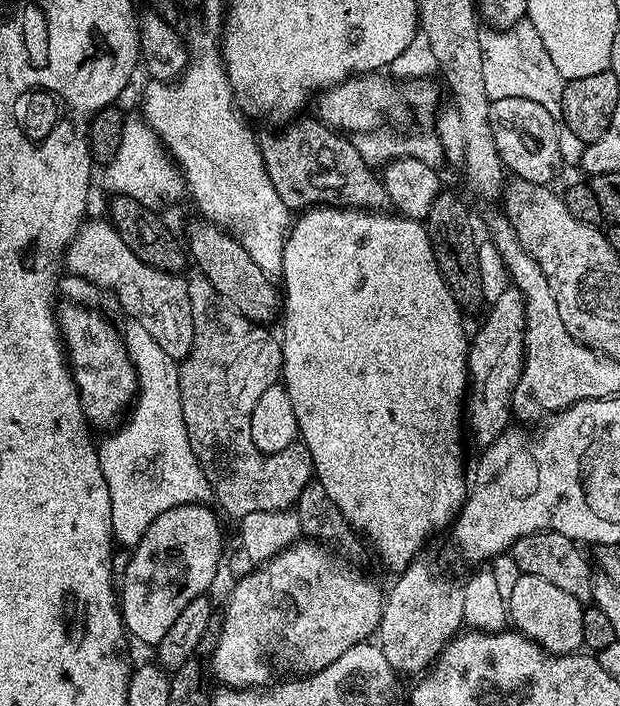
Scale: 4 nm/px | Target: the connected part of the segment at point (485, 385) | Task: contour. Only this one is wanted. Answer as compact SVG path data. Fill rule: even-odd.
M510 286L487 310L484 325L476 336L474 332L475 346L468 350L470 391L466 396L466 424L472 427L472 436L480 446L493 444L513 419L512 395L524 369L528 330L524 295L515 286ZM476 344L480 348L476 348Z

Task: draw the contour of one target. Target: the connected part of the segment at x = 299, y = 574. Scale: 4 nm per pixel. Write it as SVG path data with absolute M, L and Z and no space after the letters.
M301 539L295 542L286 549L273 557L272 560L267 560L259 566L253 567L250 575L239 577L235 582L236 585L232 588L232 593L228 596L228 605L224 608L224 625L220 628L220 637L216 640L216 649L212 652L212 668L210 664L210 672L217 676L221 681L221 685L230 688L254 688L259 689L261 686L267 685L273 679L272 664L268 661L268 655L271 652L277 652L278 655L284 656L288 652L288 644L296 651L296 660L304 668L309 668L309 673L320 673L326 665L334 662L336 658L342 656L356 643L371 641L377 635L380 619L382 618L382 610L384 609L384 598L386 595L385 589L379 588L374 581L368 576L363 576L360 572L351 572L344 564L339 564L334 557L331 556L329 549L323 543L313 542L311 539Z

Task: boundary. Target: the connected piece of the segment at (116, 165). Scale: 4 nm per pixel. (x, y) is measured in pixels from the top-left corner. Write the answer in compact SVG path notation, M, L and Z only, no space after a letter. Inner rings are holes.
M125 119L118 154L103 169L104 188L112 196L129 196L144 208L153 207L152 200L170 200L182 192L182 176L171 155L152 127L143 119Z

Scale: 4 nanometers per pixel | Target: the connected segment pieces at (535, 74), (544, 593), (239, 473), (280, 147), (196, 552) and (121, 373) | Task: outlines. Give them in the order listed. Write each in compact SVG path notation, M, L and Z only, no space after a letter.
M522 19L507 30L484 30L480 33L482 48L482 79L489 100L500 98L526 98L538 102L557 121L563 121L562 94L565 79L558 74L558 66L546 51L546 45L538 35L538 30L527 20Z
M526 576L515 577L512 588L507 589L508 615L515 631L530 638L546 652L556 656L570 656L584 648L582 638L582 614L585 605L574 594L566 594L566 590L554 586L554 582L546 582L546 578Z
M193 274L193 276L189 275L187 277L187 282L188 293L190 294L190 314L194 318L194 344L190 350L190 354L186 359L179 361L179 365L180 393L182 394L182 418L186 422L186 434L190 438L190 450L194 450L194 454L198 458L198 462L206 474L206 482L212 488L215 503L218 502L224 507L226 515L241 518L248 514L254 514L256 511L285 511L291 509L298 500L299 495L302 494L302 490L306 490L314 480L310 450L302 442L297 442L290 446L286 446L286 450L278 450L274 454L266 456L256 449L254 446L254 438L252 437L252 415L254 414L254 405L258 403L258 398L262 398L264 391L270 390L270 386L277 383L282 376L284 363L282 362L280 340L277 339L277 337L272 337L271 334L268 333L269 329L267 327L247 320L234 305L227 304L214 290L214 286L210 286L210 282L204 276L199 274Z
M297 119L283 130L272 130L276 132L259 137L266 174L282 201L291 210L323 206L384 212L389 207L388 195L381 177L372 173L375 172L373 165L364 161L347 135L337 132L335 128L327 128L319 119L311 119Z
M179 504L163 512L150 522L150 530L142 534L136 543L132 556L128 560L128 569L124 572L124 585L118 588L118 603L122 609L124 627L132 632L144 644L155 646L166 638L166 630L178 622L178 614L194 602L194 598L205 595L208 587L216 580L216 571L220 568L220 555L224 552L224 532L216 521L214 513L204 504Z
M75 302L64 303L58 308L60 339L66 353L66 363L72 369L76 389L80 392L84 417L96 430L107 424L115 425L138 395L136 368L128 351L124 349L121 329L115 328L102 313L95 312L92 306Z

